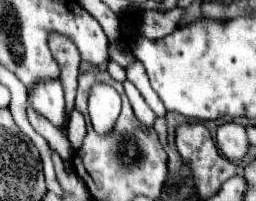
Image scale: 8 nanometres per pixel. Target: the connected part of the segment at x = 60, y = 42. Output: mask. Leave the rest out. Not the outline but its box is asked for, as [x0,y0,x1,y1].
[48,33,80,113]

